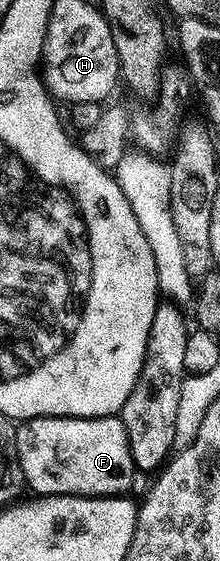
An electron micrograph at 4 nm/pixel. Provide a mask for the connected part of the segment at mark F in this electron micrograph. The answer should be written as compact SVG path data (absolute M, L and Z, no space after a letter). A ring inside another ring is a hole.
M111 416L109 418L28 418L17 427L16 437L18 439L18 463L22 469L22 477L27 487L34 488L33 493L38 496L48 494L73 494L79 498L96 498L99 496L122 496L127 493L126 490L134 482L136 467L132 460L132 452L128 444L126 429L122 423L121 417Z

